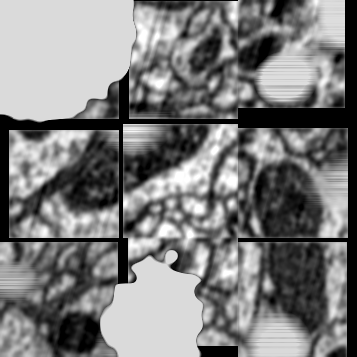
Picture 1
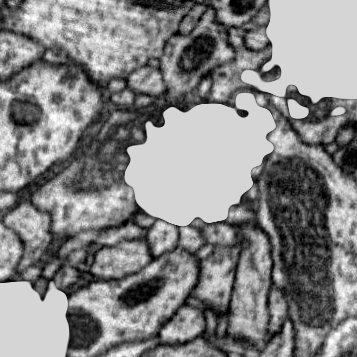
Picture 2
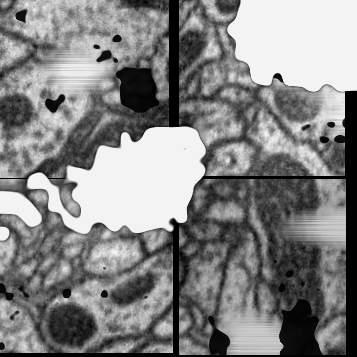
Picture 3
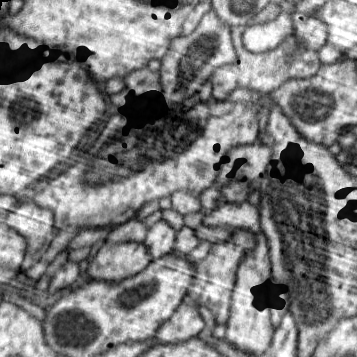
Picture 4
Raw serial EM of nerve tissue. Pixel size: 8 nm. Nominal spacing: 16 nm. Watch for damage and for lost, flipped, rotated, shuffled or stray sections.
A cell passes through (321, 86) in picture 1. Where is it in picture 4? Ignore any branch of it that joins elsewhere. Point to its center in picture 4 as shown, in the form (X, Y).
(320, 107)

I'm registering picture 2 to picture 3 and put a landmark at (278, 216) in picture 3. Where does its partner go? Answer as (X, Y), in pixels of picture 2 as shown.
(289, 218)

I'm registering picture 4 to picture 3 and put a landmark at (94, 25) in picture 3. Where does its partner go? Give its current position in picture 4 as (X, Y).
(104, 26)

